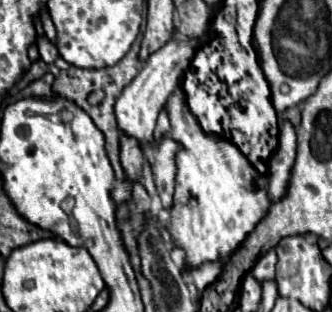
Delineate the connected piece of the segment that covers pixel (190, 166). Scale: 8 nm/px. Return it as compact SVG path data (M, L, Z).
M181 86L167 100L167 110L171 118L171 136L183 148L177 154L173 204L171 208L163 208L157 220L159 224L167 224L175 248L185 252L187 268L199 268L215 260L225 262L267 214L271 206L267 180L243 158L235 144L225 140L223 150L219 150L219 138L203 132L197 118L187 110Z

